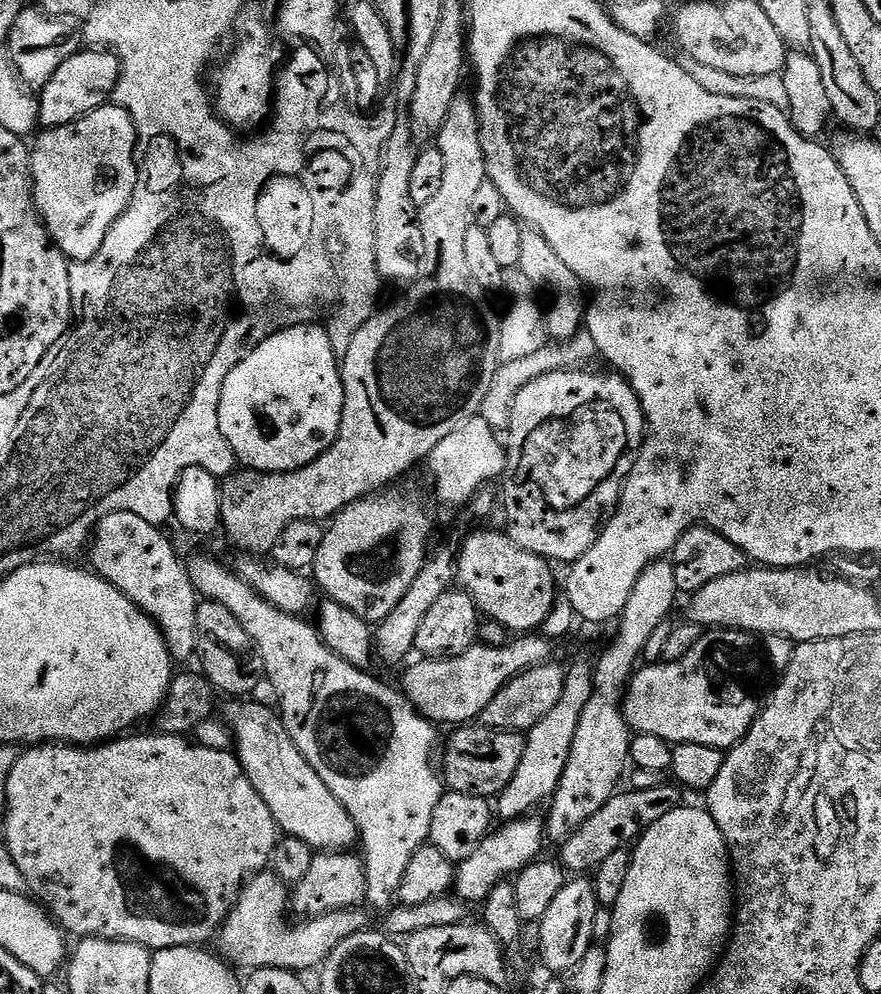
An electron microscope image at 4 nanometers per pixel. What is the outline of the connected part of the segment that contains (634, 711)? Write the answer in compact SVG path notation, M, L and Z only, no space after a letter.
M708 630L680 660L644 666L633 675L624 694L624 716L633 733L662 738L670 745L698 742L698 746L730 749L743 738L756 721L766 700L770 683L764 677L766 652L763 647L752 652L753 637L739 630Z

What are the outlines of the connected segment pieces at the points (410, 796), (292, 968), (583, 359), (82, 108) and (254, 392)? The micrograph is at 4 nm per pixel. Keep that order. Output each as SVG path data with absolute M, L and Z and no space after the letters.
M200 552L197 556L187 557L188 573L190 574L190 582L196 587L197 597L204 600L213 600L222 606L226 606L226 610L230 610L230 614L234 614L234 618L238 618L238 622L242 626L242 630L246 630L246 634L250 634L256 651L260 653L262 662L264 663L264 675L267 683L272 683L272 688L276 691L276 696L280 699L278 703L278 711L284 718L284 724L288 728L290 738L294 742L294 746L298 746L298 750L306 758L306 762L310 762L310 766L314 766L314 770L318 774L318 778L322 778L322 782L326 782L326 786L330 786L330 790L334 794L334 798L338 798L338 802L342 802L344 809L350 814L350 818L356 824L359 841L363 844L368 853L363 853L362 859L364 869L366 870L366 897L367 903L373 904L376 908L384 908L388 910L397 903L398 893L402 886L402 878L406 874L406 866L410 866L410 858L414 858L414 854L419 848L425 847L430 840L430 822L434 818L434 806L438 806L438 802L444 797L446 785L442 779L441 773L432 769L432 751L436 748L436 732L437 725L431 720L427 720L425 716L415 708L403 691L391 688L388 684L383 684L380 680L375 680L371 675L371 671L363 668L356 668L349 660L343 660L338 654L334 654L334 650L330 650L320 639L320 633L315 627L312 628L300 616L291 616L289 612L283 612L274 607L270 602L266 602L253 588L231 567L228 568L220 560L215 560L212 556Z
M265 870L253 877L250 883L236 900L236 905L228 913L226 922L220 927L218 941L220 940L219 955L229 965L237 969L248 968L284 968L288 972L304 974L307 968L319 969L324 961L337 946L346 938L350 938L356 932L365 931L369 927L368 916L364 910L345 910L343 912L328 912L324 916L313 916L301 919L300 924L288 925L284 921L284 915L290 912L290 888L275 872Z
M581 330L568 340L545 342L534 354L525 354L523 358L517 358L514 362L500 362L491 369L492 377L488 383L486 394L480 403L478 415L494 429L507 429L510 422L510 414L514 406L514 398L522 386L528 386L534 382L534 378L540 378L542 374L551 372L563 372L565 370L585 369L592 359L597 359L596 343L594 338L586 330Z
M78 50L70 58L66 58L66 62L62 62L62 66L58 66L58 70L54 70L54 74L50 78L50 82L46 82L44 88L38 92L38 120L44 128L57 128L63 124L74 122L78 118L82 118L88 112L92 112L101 104L105 103L106 98L111 97L112 89L115 88L117 78L119 76L119 60L108 50Z
M298 324L291 328L281 328L278 332L273 332L264 337L259 344L255 345L245 355L243 360L232 367L230 374L224 379L222 394L220 395L220 405L218 406L218 422L226 442L234 450L237 461L241 465L257 472L293 472L295 468L304 468L308 464L314 463L323 452L336 440L336 435L342 422L342 406L344 405L344 391L342 390L342 378L340 377L340 365L338 363L338 352L332 349L332 340L323 332L323 327Z

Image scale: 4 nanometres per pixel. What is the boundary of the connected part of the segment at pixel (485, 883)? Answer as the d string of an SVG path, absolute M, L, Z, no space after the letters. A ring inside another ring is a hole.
M529 814L519 820L505 823L504 828L497 827L489 832L488 837L470 854L470 858L455 865L456 880L454 892L459 899L469 906L483 905L490 890L505 878L515 877L528 864L532 864L541 855L546 845L546 824L539 815Z

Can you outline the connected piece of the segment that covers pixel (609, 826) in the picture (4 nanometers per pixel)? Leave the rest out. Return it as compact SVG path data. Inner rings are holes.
M666 782L662 786L650 786L650 790L617 791L616 795L610 798L610 802L606 802L606 806L602 806L602 810L594 814L594 818L590 818L569 840L559 845L558 860L565 873L595 873L596 868L602 866L606 858L610 858L610 854L627 849L646 829L654 826L658 818L666 818L666 814L681 807L680 795L681 789L672 782Z

